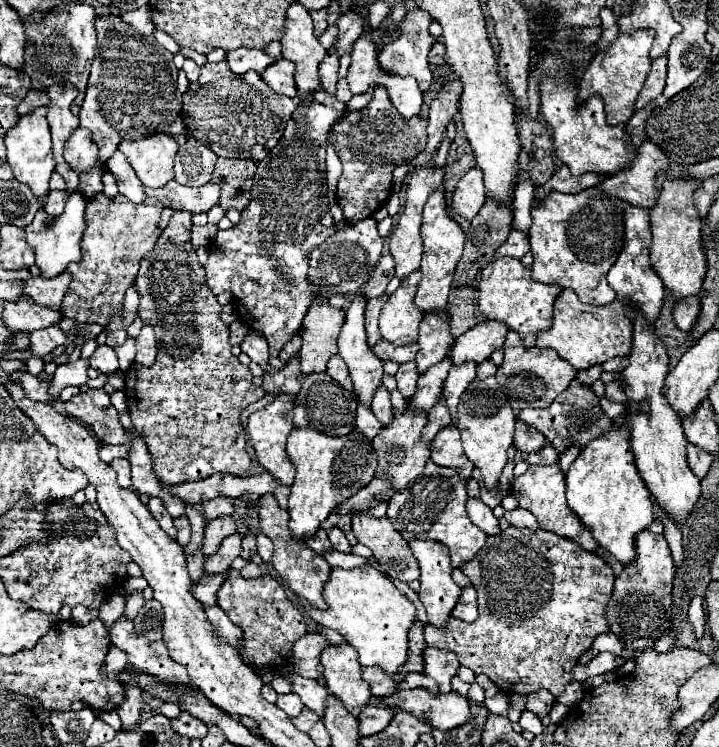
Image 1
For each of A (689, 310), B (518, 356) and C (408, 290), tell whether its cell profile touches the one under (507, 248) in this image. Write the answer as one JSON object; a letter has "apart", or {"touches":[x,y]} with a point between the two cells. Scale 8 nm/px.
{"A":"apart","B":"apart","C":"apart"}

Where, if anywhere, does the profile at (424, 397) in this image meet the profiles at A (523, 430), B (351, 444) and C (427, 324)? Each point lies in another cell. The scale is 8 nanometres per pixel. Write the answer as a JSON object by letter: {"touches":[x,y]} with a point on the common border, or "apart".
{"A":"apart","B":"apart","C":{"touches":[434,365]}}

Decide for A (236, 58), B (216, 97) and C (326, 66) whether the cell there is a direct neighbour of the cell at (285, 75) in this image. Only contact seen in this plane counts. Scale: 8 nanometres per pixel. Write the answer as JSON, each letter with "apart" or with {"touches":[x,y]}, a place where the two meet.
{"A":{"touches":[266,67]},"B":{"touches":[274,90]},"C":"apart"}

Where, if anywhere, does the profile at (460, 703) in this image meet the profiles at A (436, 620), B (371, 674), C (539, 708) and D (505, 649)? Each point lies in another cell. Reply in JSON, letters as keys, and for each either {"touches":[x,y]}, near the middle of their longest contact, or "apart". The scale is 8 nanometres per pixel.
{"A":"apart","B":{"touches":[388,695]},"C":"apart","D":"apart"}

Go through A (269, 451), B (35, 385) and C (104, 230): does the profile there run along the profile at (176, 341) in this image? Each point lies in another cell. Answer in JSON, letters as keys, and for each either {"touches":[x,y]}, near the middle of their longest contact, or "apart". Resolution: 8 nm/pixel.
{"A":{"touches":[246,436]},"B":"apart","C":{"touches":[144,256]}}

